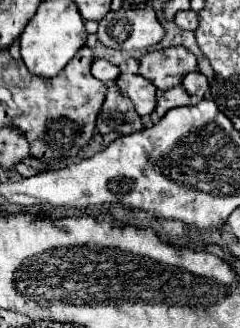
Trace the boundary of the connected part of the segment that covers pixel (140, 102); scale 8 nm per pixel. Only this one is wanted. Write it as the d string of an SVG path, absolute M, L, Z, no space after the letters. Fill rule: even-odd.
M130 58L122 66L122 72L120 72L116 84L120 86L122 94L130 96L130 100L134 102L136 112L140 116L154 112L154 108L156 108L156 86L152 86L152 82L140 74L136 58Z

